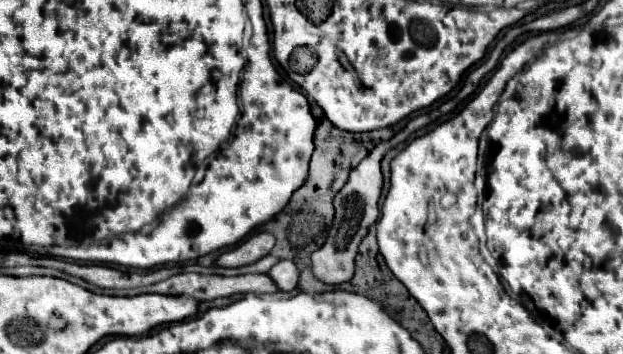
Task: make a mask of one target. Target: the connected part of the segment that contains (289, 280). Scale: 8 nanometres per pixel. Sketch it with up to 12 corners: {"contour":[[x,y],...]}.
{"contour":[[283,259],[269,271],[281,291],[293,291],[299,269]]}

